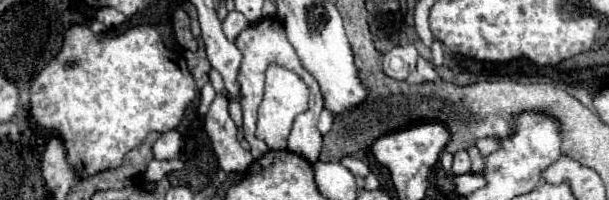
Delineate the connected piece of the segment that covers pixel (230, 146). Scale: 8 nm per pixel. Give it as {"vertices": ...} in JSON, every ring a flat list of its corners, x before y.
{"vertices":[[217,95,207,113,205,131,211,137,217,163,225,173,243,173,253,163,249,151,245,151,237,141,237,125,229,117,227,99]]}

